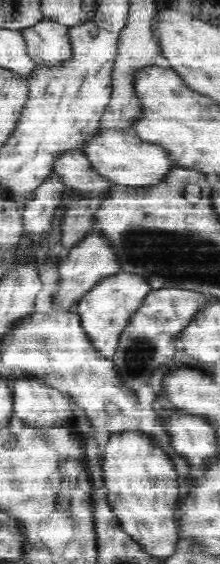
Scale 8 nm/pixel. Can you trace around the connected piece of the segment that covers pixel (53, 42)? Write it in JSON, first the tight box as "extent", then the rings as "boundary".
{"extent":[22,18,75,67],"boundary":[[[48,18],[35,28],[22,32],[28,45],[29,56],[39,66],[60,67],[75,57],[73,40],[66,25],[49,21]]]}

